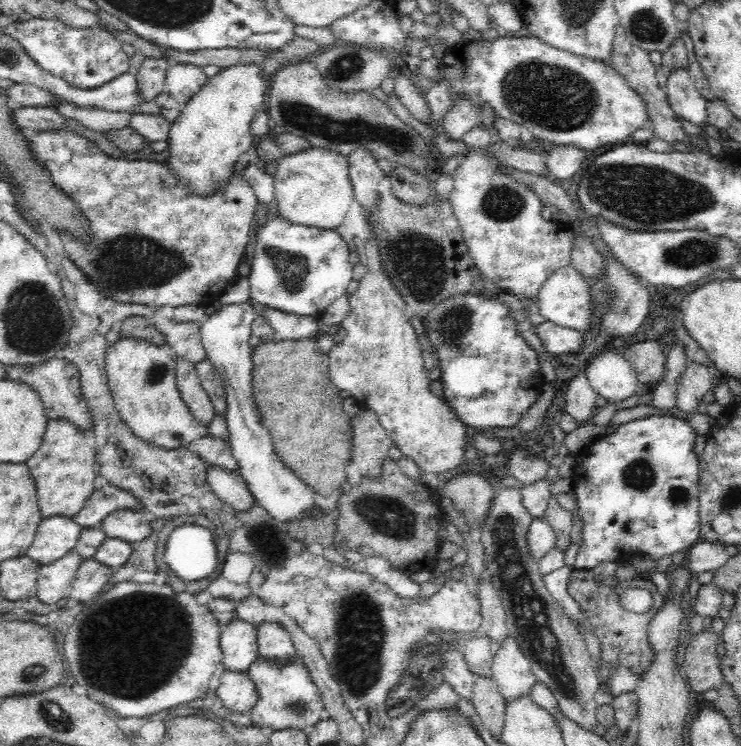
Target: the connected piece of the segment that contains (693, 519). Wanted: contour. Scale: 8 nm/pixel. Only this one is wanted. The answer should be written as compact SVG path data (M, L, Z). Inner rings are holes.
M669 415L648 416L620 425L612 434L600 436L575 456L569 475L581 527L574 569L591 570L601 562L619 562L624 556L638 552L657 561L702 540L698 478L700 459L693 451L696 437L686 419Z

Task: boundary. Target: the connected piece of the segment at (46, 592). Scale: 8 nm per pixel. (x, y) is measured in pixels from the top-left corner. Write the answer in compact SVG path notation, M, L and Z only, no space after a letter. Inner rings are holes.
M74 548L60 560L41 565L37 580L37 599L44 604L54 604L64 598L70 600L69 588L83 559Z

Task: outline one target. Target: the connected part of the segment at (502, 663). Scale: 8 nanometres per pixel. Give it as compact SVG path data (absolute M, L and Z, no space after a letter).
M510 634L493 653L491 676L496 679L504 700L528 695L531 684L534 684L535 676L530 661Z

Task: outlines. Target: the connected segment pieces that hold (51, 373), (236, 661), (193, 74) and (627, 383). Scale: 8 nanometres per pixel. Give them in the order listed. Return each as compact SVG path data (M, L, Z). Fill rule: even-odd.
M59 355L36 364L7 364L4 365L4 371L6 379L26 383L38 394L48 420L67 420L79 429L90 430L92 417L81 396L80 374L72 363Z
M238 618L232 619L220 629L219 647L225 670L244 672L259 657L255 626Z
M176 64L167 67L165 83L168 84L172 104L184 105L207 82L202 68L193 64Z
M602 352L588 362L586 370L581 371L594 392L606 398L607 402L619 403L636 393L637 375L623 354Z

